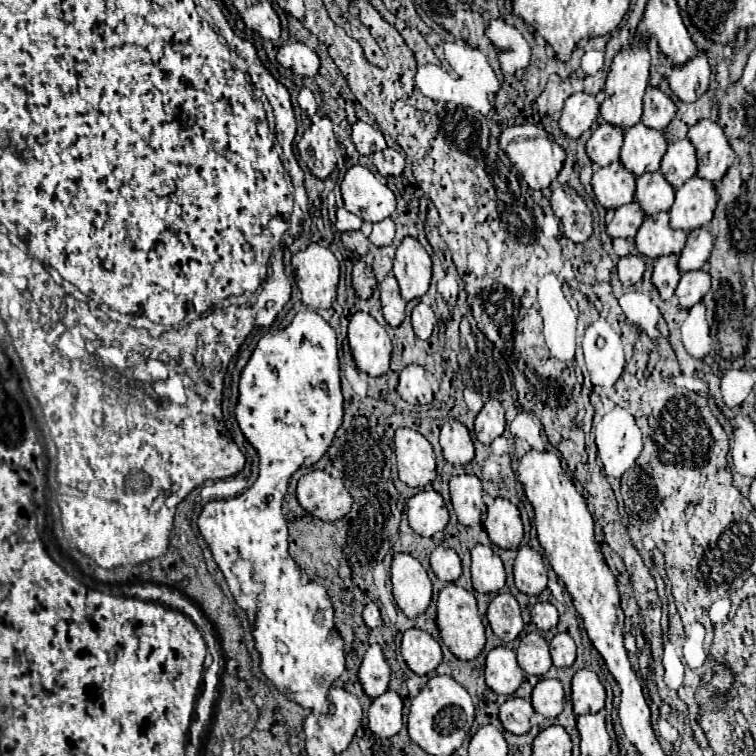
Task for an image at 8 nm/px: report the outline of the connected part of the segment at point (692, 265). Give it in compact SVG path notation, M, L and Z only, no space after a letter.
M697 228L693 232L687 234L687 244L679 254L677 266L679 272L691 272L691 270L699 270L705 266L705 262L709 260L709 252L713 248L713 234L707 228Z

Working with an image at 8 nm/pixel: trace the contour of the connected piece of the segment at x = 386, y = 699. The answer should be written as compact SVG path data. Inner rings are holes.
M387 690L373 700L367 714L369 730L379 738L395 736L403 726L403 700L397 692Z

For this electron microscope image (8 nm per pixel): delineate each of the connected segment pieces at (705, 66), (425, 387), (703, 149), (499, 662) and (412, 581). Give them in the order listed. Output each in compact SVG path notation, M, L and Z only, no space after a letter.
M697 54L685 66L673 66L669 76L669 88L681 102L695 102L709 86L711 80L711 66L707 56Z
M409 364L399 372L397 394L409 404L429 404L433 400L431 376L419 364Z
M701 120L687 134L697 152L697 176L717 184L733 164L733 150L721 128L711 120Z
M493 648L485 660L485 684L503 696L511 696L523 682L523 672L517 666L515 652L509 648Z
M395 554L391 564L395 604L407 618L423 614L431 602L431 580L427 570L411 554Z

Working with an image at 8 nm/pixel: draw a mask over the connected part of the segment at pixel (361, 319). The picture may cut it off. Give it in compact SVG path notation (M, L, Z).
M357 312L349 320L349 348L355 364L369 376L383 376L389 370L391 340L385 328L369 314Z

